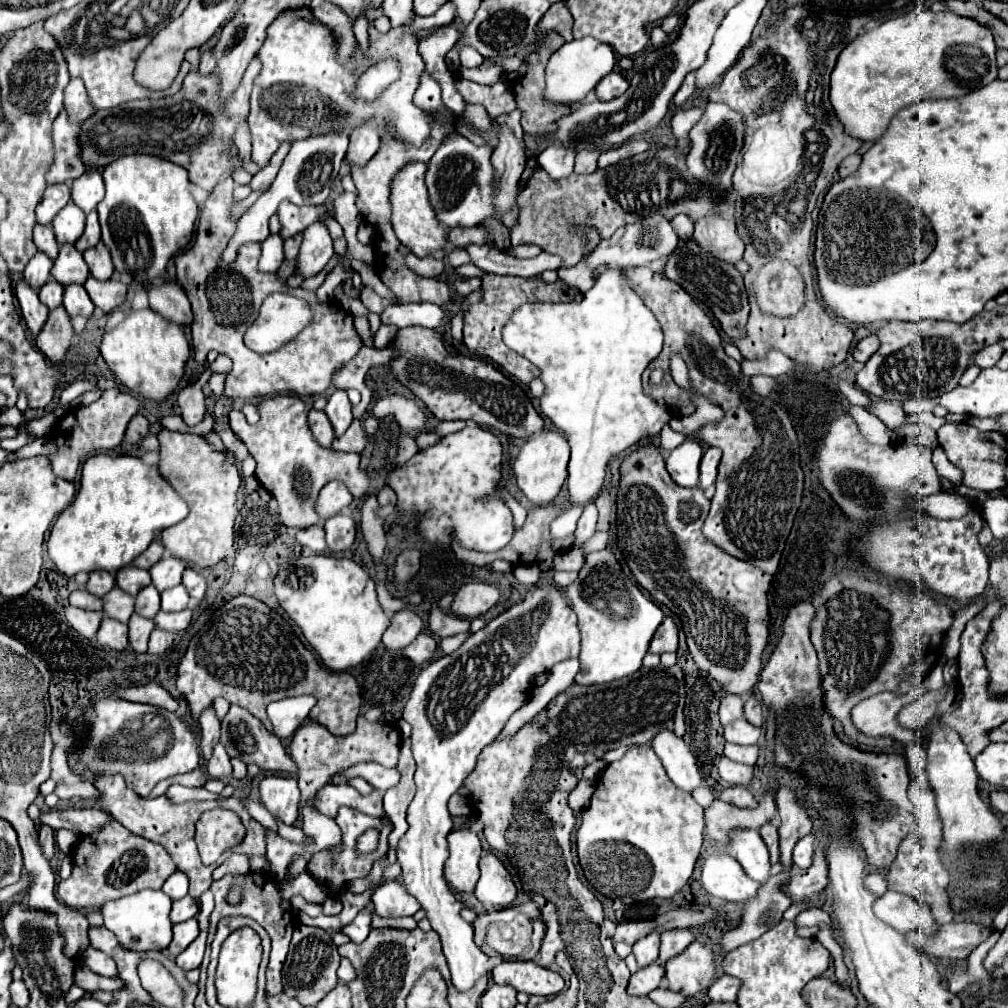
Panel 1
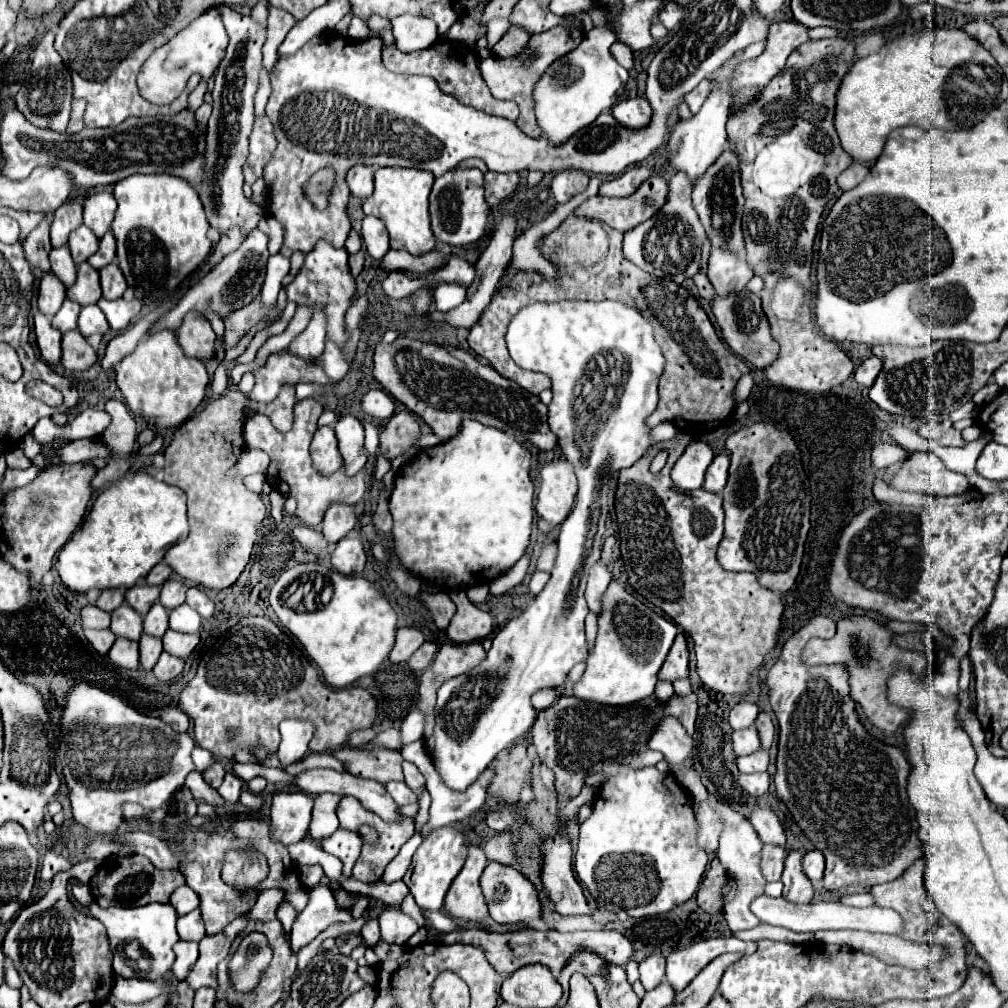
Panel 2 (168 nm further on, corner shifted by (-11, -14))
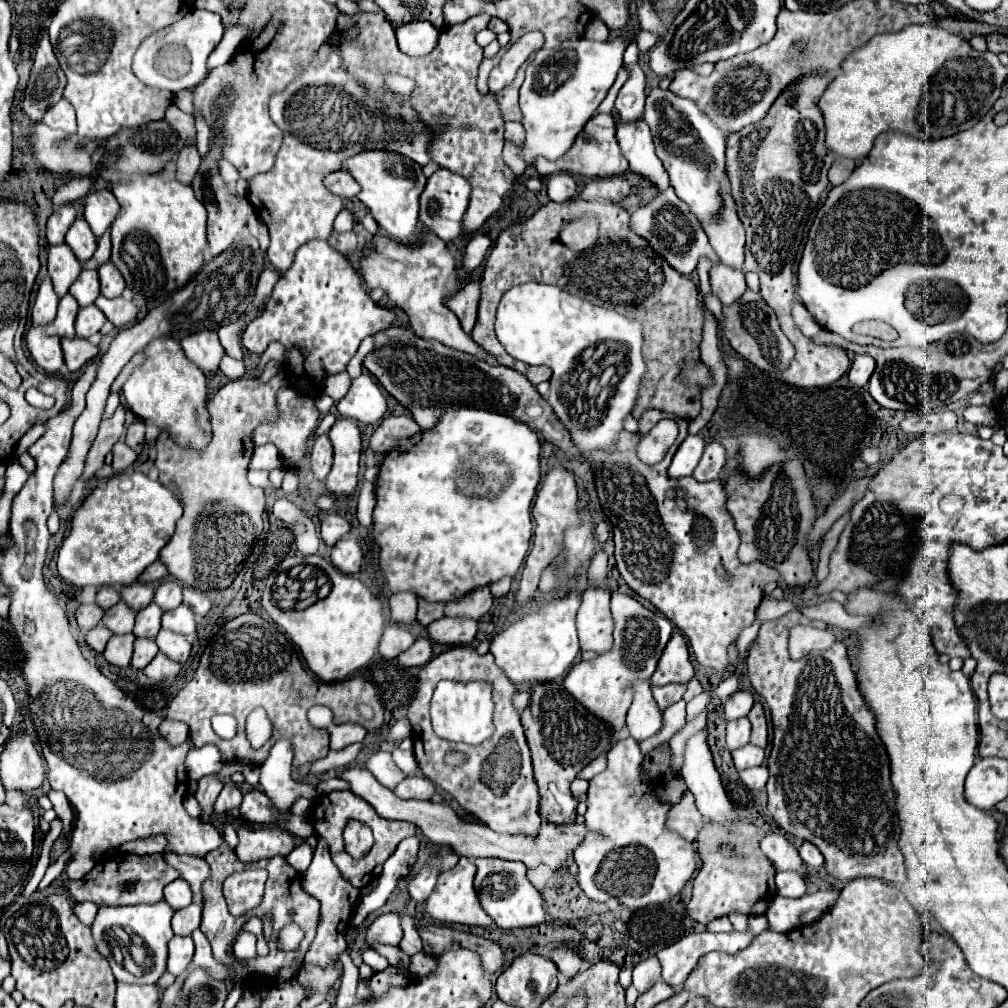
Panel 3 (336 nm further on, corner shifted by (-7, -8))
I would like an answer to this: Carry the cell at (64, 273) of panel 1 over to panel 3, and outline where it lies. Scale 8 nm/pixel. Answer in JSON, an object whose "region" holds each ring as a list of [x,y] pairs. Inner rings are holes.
{"region":[[[82,270],[76,282],[70,286],[70,294],[78,300],[78,304],[90,306],[100,296],[100,282],[96,270]]]}

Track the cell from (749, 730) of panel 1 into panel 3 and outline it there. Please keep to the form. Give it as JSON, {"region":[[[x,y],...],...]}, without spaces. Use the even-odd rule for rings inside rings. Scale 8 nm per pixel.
{"region":[[[748,718],[728,722],[728,726],[726,726],[728,750],[736,750],[738,746],[744,746],[748,742],[750,742],[750,722],[748,722]]]}

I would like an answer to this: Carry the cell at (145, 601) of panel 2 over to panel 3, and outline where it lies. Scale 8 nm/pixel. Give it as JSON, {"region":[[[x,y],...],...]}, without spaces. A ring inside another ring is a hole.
{"region":[[[134,582],[130,586],[122,586],[120,590],[122,600],[132,608],[132,610],[142,610],[144,606],[148,606],[154,598],[154,588],[150,584],[142,584],[142,582]]]}

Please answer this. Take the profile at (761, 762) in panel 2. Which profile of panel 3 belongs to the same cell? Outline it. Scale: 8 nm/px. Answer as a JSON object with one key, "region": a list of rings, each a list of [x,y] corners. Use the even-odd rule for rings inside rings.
{"region":[[[746,744],[738,750],[732,752],[732,758],[734,758],[734,766],[736,770],[746,770],[746,768],[752,768],[752,766],[760,766],[762,760],[764,760],[764,750],[754,746],[754,744]]]}

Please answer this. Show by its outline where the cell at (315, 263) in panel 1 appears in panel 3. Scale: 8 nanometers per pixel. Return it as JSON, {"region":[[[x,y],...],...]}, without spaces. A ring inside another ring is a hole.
{"region":[[[310,240],[298,248],[292,266],[286,270],[286,274],[274,286],[266,308],[242,332],[242,344],[244,344],[244,348],[248,348],[254,354],[262,354],[272,340],[280,342],[286,348],[282,370],[288,370],[290,386],[300,390],[306,396],[316,398],[322,390],[322,382],[328,376],[346,370],[346,364],[356,354],[360,342],[366,336],[386,330],[392,324],[392,320],[394,320],[394,316],[390,310],[386,310],[370,300],[370,296],[364,292],[360,274],[340,252],[336,252],[324,240]]]}

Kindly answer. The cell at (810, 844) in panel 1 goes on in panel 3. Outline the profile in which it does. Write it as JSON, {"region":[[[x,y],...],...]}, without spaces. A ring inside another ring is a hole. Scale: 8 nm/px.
{"region":[[[804,842],[804,844],[798,848],[798,854],[800,854],[800,858],[804,860],[804,864],[808,864],[812,870],[820,870],[822,864],[824,864],[822,852],[820,852],[812,842]]]}

